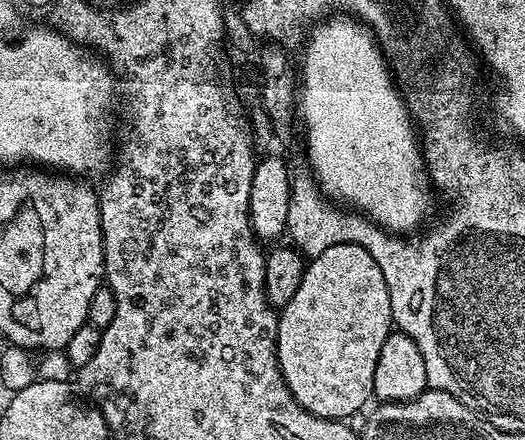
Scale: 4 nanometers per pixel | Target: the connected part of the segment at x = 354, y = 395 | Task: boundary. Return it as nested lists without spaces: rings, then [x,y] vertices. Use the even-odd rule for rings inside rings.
[[[338,244],[329,246],[320,256],[314,257],[304,267],[301,286],[297,286],[297,294],[289,298],[289,302],[278,313],[279,317],[279,337],[277,338],[277,354],[279,355],[279,369],[297,402],[305,406],[315,416],[320,416],[326,420],[346,421],[347,416],[354,412],[359,412],[363,407],[368,407],[367,399],[370,401],[373,396],[373,370],[377,370],[377,358],[381,354],[381,346],[385,346],[385,338],[393,330],[393,321],[391,318],[391,307],[389,306],[389,290],[385,286],[385,278],[381,275],[381,266],[373,262],[373,254],[356,244]]]

